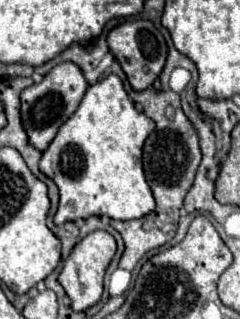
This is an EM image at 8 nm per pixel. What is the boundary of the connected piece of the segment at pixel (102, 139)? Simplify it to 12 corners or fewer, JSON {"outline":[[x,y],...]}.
{"outline":[[120,78],[88,86],[42,152],[54,224],[154,210],[154,122]]}

